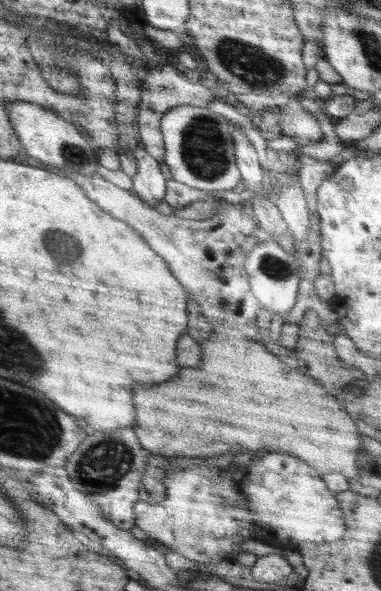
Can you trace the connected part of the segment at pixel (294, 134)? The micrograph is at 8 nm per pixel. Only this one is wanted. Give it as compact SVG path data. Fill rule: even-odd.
M290 97L288 103L278 109L277 118L279 135L294 138L298 144L314 144L323 138L315 114L304 109L297 97Z

